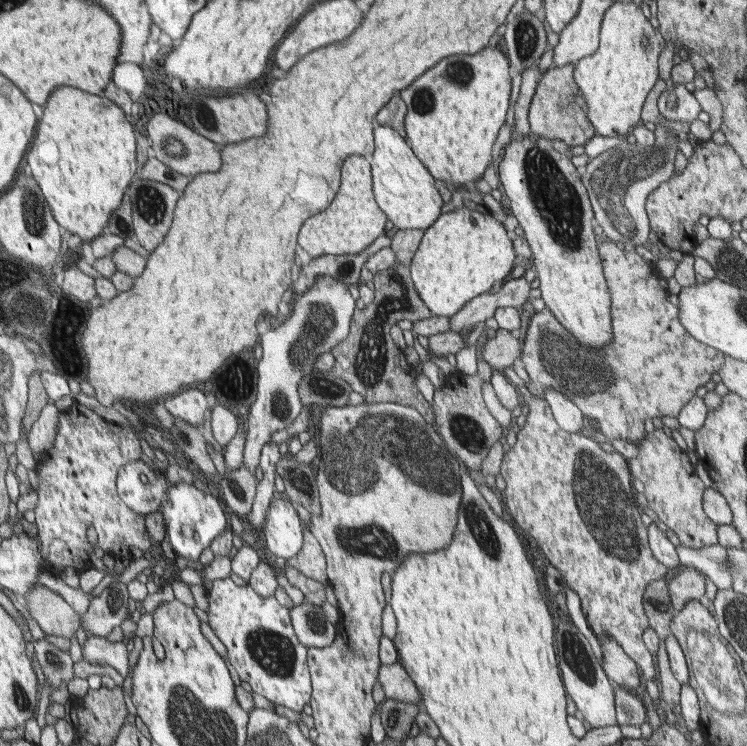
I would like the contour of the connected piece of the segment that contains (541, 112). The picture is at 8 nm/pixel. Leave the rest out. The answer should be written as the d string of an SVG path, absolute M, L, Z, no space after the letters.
M575 65L550 67L542 72L539 87L531 101L528 122L531 133L549 140L560 140L566 145L584 146L596 135L594 126L588 122L588 104L575 81Z

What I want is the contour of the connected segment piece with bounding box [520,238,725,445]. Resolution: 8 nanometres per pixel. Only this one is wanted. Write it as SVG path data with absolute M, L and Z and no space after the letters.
M603 238L597 247L611 292L612 340L605 347L588 348L588 345L574 342L572 331L556 318L556 313L550 310L533 311L520 360L526 366L532 383L542 389L550 387L565 394L604 436L609 439L619 437L638 445L647 435L646 420L656 416L676 418L696 395L696 390L708 384L712 375L720 371L725 363L725 354L696 340L684 328L679 308L666 298L668 288L658 282L660 274L638 250L625 250L619 243Z

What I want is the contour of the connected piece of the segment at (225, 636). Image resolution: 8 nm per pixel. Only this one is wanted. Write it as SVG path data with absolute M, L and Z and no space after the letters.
M230 578L212 582L212 589L207 591L207 595L209 600L209 608L208 612L206 612L209 620L208 625L226 647L227 660L232 665L233 670L237 672L238 678L240 678L240 680L244 680L244 682L248 682L254 692L261 694L264 698L267 698L275 705L284 706L296 712L304 711L304 706L310 702L310 696L313 695L312 684L310 684L310 663L307 660L308 647L304 646L304 644L300 644L300 640L296 636L294 624L293 622L290 622L291 610L281 606L274 596L259 596L259 594L256 593L254 589L250 588L249 585L244 587L237 586Z

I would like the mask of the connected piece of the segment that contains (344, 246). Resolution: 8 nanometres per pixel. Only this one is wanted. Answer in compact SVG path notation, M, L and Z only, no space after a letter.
M358 155L348 158L344 164L344 188L340 188L340 196L336 196L326 211L319 212L304 224L304 232L300 232L300 246L312 258L322 255L349 255L361 253L371 247L378 236L382 236L387 214L375 200L374 178L371 176L369 159Z

